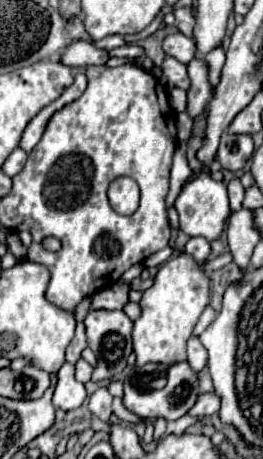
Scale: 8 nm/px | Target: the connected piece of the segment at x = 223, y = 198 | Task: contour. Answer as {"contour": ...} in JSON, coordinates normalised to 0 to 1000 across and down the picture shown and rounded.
{"contour":[[[738,292],[715,309],[715,349],[722,349],[722,362],[738,370],[760,375],[760,383],[730,397],[715,397],[692,414],[692,423],[677,427],[662,453],[677,462],[677,484],[684,484],[684,501],[700,510],[745,510],[745,514],[768,514],[783,523],[829,523],[852,505],[852,492],[859,492],[859,479],[875,475],[875,453],[867,453],[867,418],[859,418],[859,405],[844,397],[814,397],[798,383],[791,383],[791,362],[776,362],[768,353],[745,349],[745,327],[768,318],[768,301],[753,292]]]}

